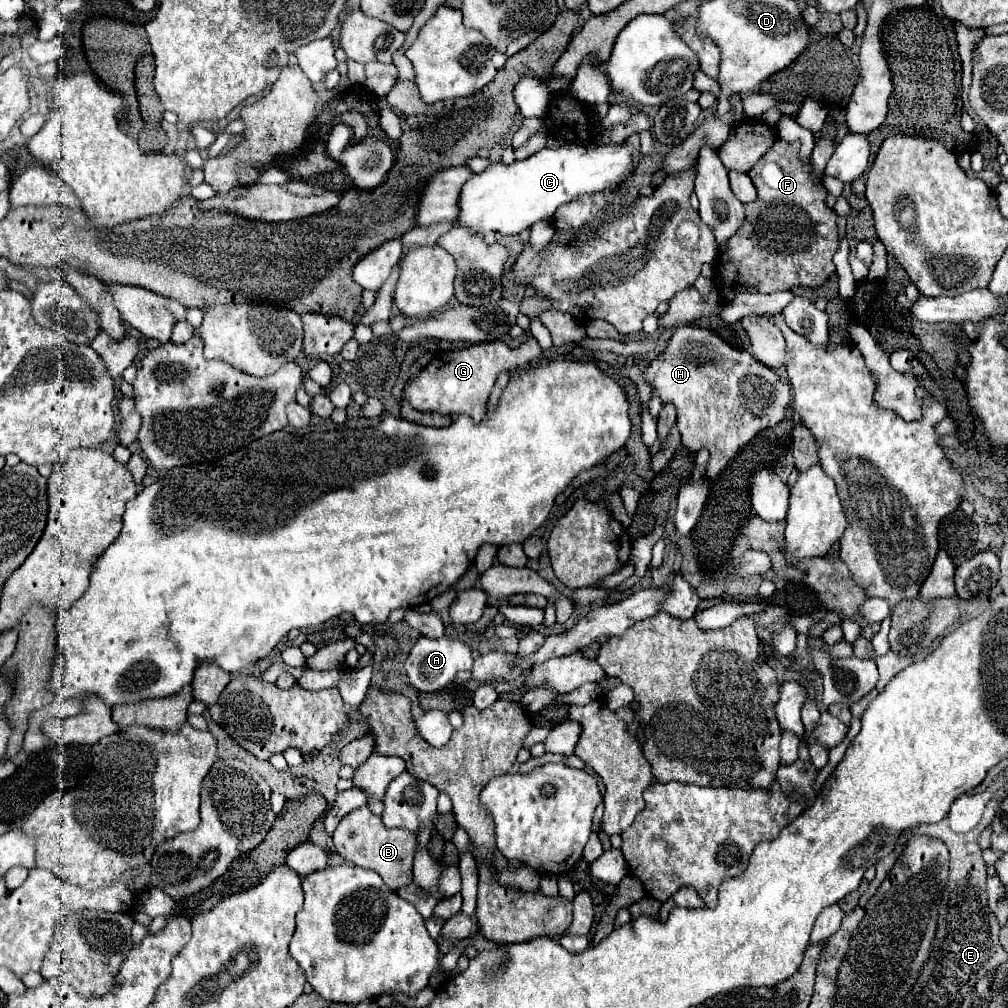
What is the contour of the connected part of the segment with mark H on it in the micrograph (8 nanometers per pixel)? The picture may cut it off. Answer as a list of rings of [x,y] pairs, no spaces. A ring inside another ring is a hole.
[[[692,325],[674,331],[666,351],[652,361],[644,375],[664,403],[676,405],[682,443],[692,451],[710,451],[708,479],[716,479],[756,433],[780,423],[792,403],[790,385],[776,371],[756,361],[748,351],[732,349],[708,329]]]

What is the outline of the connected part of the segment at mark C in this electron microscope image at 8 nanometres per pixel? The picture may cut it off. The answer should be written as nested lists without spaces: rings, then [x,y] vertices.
[[[566,143],[558,149],[544,147],[538,153],[530,155],[528,159],[514,161],[510,165],[504,165],[500,161],[490,161],[490,165],[482,171],[472,175],[460,191],[458,199],[458,219],[456,225],[464,225],[470,229],[472,235],[486,235],[490,231],[504,233],[504,235],[516,235],[522,229],[530,229],[534,223],[550,219],[552,213],[576,199],[582,197],[584,193],[600,193],[606,189],[612,189],[620,185],[626,177],[624,173],[632,173],[632,153],[634,149],[628,145],[578,145],[578,143]]]

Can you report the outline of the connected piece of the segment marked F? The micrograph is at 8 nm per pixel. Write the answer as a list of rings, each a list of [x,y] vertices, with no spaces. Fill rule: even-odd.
[[[780,137],[772,147],[760,157],[760,161],[748,171],[750,179],[756,183],[758,197],[752,203],[744,203],[746,219],[742,227],[728,239],[728,249],[718,251],[714,259],[714,283],[720,289],[722,301],[732,301],[740,291],[758,291],[772,293],[792,287],[820,287],[834,271],[832,255],[838,249],[838,229],[836,213],[826,205],[826,189],[818,177],[812,175],[812,163],[804,163],[800,157],[800,141],[788,143]]]

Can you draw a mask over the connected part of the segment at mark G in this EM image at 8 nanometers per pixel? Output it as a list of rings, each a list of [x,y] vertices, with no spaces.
[[[528,337],[520,347],[508,347],[504,341],[486,341],[458,351],[440,351],[422,373],[408,385],[406,397],[418,411],[436,411],[442,415],[470,415],[476,423],[484,419],[486,401],[502,371],[522,367],[534,357],[540,357],[542,349],[534,337]]]

